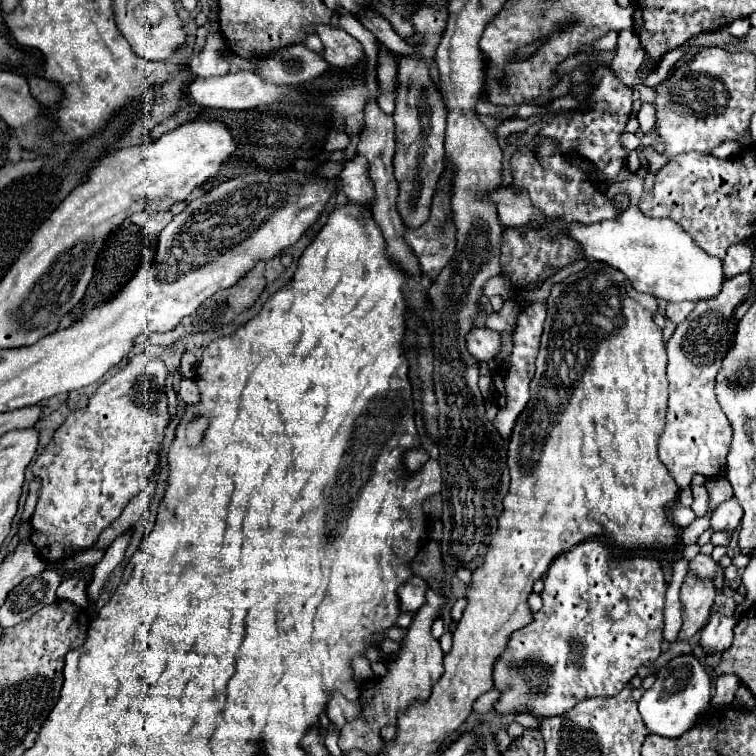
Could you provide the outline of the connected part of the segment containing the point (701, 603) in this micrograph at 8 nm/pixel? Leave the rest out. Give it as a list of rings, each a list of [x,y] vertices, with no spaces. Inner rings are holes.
[[[691,572],[685,576],[681,586],[681,610],[683,626],[677,640],[687,640],[697,634],[709,618],[711,604],[715,600],[715,588],[711,580],[699,580]]]

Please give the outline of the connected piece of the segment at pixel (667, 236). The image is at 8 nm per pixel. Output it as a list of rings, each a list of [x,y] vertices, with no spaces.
[[[629,172],[629,178],[625,182],[611,184],[607,188],[607,196],[611,198],[615,194],[621,194],[621,190],[628,192],[630,202],[619,220],[603,220],[601,224],[591,226],[567,224],[563,228],[563,232],[569,232],[571,238],[581,240],[585,258],[611,264],[627,276],[637,292],[647,292],[667,302],[697,302],[715,298],[725,282],[723,262],[701,250],[695,240],[691,240],[691,236],[687,236],[687,232],[679,228],[679,224],[675,224],[673,220],[647,218],[639,210],[637,204],[643,194],[643,178],[637,172]]]

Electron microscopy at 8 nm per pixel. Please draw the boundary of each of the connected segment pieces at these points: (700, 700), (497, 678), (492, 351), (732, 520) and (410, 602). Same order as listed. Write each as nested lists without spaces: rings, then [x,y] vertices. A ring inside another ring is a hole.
[[[681,654],[669,660],[659,672],[653,688],[645,690],[639,700],[639,714],[647,724],[649,732],[675,738],[687,732],[697,724],[701,714],[709,708],[711,702],[711,680],[703,664],[697,660],[695,654]]]
[[[587,540],[581,542],[577,546],[573,546],[571,550],[563,552],[549,568],[547,576],[545,576],[545,588],[541,592],[543,598],[543,606],[539,612],[533,614],[533,622],[527,624],[525,628],[517,630],[511,634],[507,648],[503,650],[503,654],[497,658],[495,666],[493,666],[493,682],[495,682],[495,690],[501,692],[499,700],[493,704],[493,710],[497,714],[531,714],[537,718],[553,718],[553,716],[561,716],[565,712],[569,712],[575,704],[587,700],[587,698],[595,698],[595,696],[615,696],[623,690],[625,684],[629,684],[629,680],[637,674],[637,670],[641,666],[649,666],[659,658],[659,646],[661,646],[661,638],[663,638],[663,612],[665,612],[665,578],[661,572],[661,564],[659,560],[653,556],[653,552],[643,552],[643,548],[633,548],[633,550],[623,550],[621,546],[615,544],[603,544],[599,540]]]
[[[473,328],[467,334],[467,350],[471,350],[471,356],[475,356],[479,362],[493,360],[501,352],[501,346],[501,334],[489,328]]]
[[[731,498],[731,500],[719,504],[713,510],[713,514],[711,514],[711,528],[713,528],[713,532],[719,532],[719,530],[733,532],[739,526],[741,516],[743,516],[743,512],[741,512],[739,502],[735,498]]]
[[[413,576],[413,580],[409,580],[407,584],[399,586],[399,602],[403,612],[417,612],[425,602],[427,602],[427,580]]]

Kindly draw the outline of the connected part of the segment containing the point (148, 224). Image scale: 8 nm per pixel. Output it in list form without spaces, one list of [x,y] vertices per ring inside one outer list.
[[[165,210],[165,212],[155,212],[155,214],[147,214],[147,212],[139,212],[139,214],[131,214],[129,220],[139,224],[143,230],[147,230],[147,234],[153,234],[157,236],[171,220],[171,212]]]

